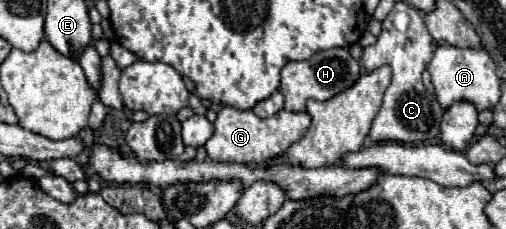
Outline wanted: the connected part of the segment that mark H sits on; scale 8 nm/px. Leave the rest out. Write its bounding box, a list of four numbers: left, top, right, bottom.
[281,49,361,111]

